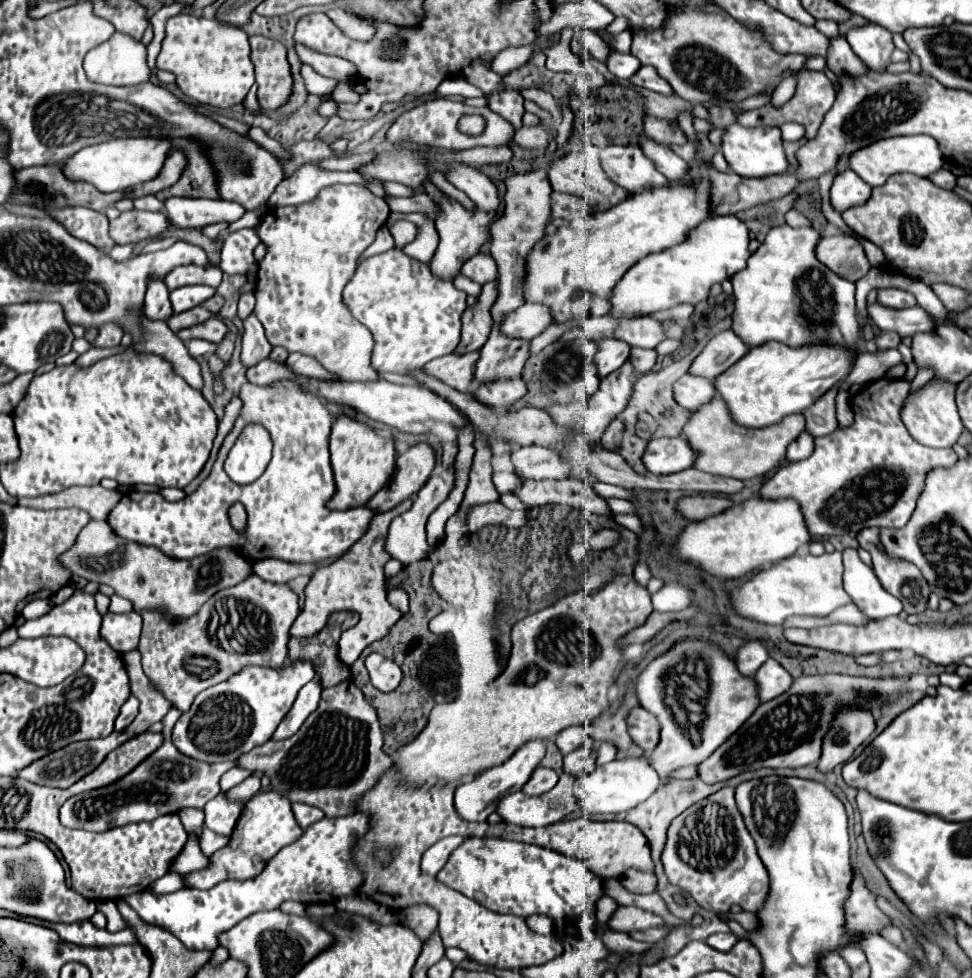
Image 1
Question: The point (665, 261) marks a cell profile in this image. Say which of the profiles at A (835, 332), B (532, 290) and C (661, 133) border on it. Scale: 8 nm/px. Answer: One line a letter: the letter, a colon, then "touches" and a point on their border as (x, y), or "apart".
A: touches (741, 269)
B: touches (646, 255)
C: apart

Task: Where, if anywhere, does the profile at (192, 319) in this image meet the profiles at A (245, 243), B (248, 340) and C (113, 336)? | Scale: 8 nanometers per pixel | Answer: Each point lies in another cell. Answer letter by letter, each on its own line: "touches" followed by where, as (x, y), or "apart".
A: apart
B: apart
C: apart

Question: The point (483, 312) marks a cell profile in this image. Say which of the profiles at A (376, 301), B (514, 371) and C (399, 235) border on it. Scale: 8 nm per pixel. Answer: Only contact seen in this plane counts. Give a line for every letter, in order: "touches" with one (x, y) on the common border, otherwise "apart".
A: touches (460, 329)
B: touches (486, 339)
C: apart

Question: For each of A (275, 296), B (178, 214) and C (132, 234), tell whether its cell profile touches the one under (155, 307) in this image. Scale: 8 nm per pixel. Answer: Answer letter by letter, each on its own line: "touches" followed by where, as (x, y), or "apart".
A: apart
B: apart
C: apart

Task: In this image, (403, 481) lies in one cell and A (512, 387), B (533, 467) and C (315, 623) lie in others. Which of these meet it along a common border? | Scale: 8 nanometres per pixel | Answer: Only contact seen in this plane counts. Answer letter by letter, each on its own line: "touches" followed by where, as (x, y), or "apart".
A: apart
B: apart
C: touches (393, 507)

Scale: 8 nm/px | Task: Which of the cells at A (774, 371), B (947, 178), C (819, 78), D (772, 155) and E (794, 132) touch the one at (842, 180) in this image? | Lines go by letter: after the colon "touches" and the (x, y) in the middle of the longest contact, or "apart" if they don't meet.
A: apart
B: apart
C: apart
D: apart
E: apart

